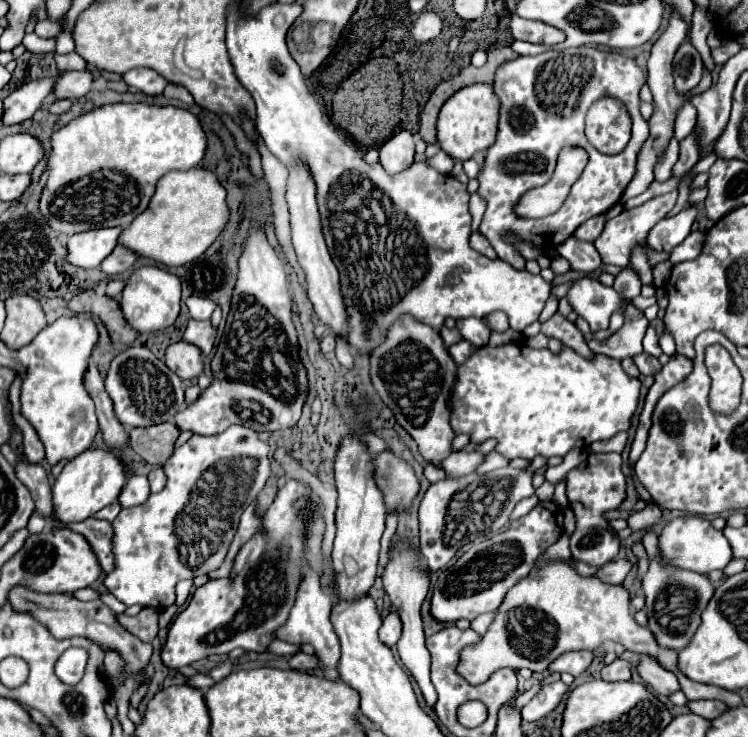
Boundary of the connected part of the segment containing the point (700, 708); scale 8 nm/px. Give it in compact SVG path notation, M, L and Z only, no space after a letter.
M688 701L688 707L692 713L706 717L706 719L716 719L720 715L724 715L724 711L728 711L730 707L722 701Z

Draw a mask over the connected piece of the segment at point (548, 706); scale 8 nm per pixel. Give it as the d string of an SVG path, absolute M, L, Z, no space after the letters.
M556 681L556 683L550 683L550 685L544 685L538 695L526 705L522 707L522 719L524 721L538 721L538 719L544 719L548 713L552 713L558 703L562 701L562 697L570 691L568 685L564 685L562 681Z

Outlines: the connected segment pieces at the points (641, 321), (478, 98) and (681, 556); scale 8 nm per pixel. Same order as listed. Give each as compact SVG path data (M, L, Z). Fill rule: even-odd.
M632 303L626 307L626 321L610 339L606 339L606 355L614 359L634 357L642 353L642 339L648 329L648 319Z
M476 83L454 93L448 103L442 107L438 115L438 143L440 147L454 159L466 161L476 153L486 151L498 133L498 115L500 115L500 99L494 93L490 83Z
M676 517L666 523L658 537L658 557L664 567L688 569L694 573L708 573L712 569L724 569L732 559L732 549L722 531L714 529L708 519L702 517Z

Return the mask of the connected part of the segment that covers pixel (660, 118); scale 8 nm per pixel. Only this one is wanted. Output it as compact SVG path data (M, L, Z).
M672 9L670 11L670 19L668 19L668 27L664 29L664 33L658 37L658 41L652 45L652 51L650 51L650 57L648 57L648 87L654 95L654 113L650 117L650 137L644 141L642 149L638 151L638 159L636 159L636 173L632 177L632 181L628 183L624 195L622 195L622 203L628 201L630 197L636 197L640 193L644 193L648 189L648 185L654 181L654 167L656 163L662 159L670 139L674 137L674 121L676 121L676 115L678 111L682 109L684 103L690 101L690 97L700 94L712 85L712 78L706 67L703 69L703 76L696 88L691 90L689 93L678 93L676 87L674 87L674 77L672 77L672 59L674 59L674 53L676 49L684 43L688 35L688 23L682 19L682 15Z

